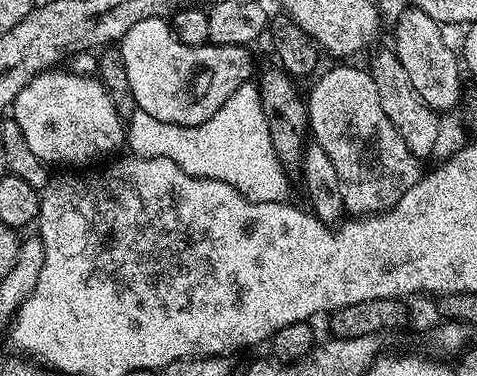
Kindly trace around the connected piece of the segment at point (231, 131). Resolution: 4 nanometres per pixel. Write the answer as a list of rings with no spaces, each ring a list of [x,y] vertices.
[[[255,81],[241,84],[206,120],[197,126],[179,126],[162,120],[154,120],[150,112],[137,108],[133,118],[126,122],[126,146],[137,158],[165,158],[174,160],[182,172],[195,178],[213,178],[230,184],[251,202],[283,202],[289,196],[289,171],[278,160],[274,144],[270,141],[270,128],[266,128],[266,116],[262,112],[260,88]]]

